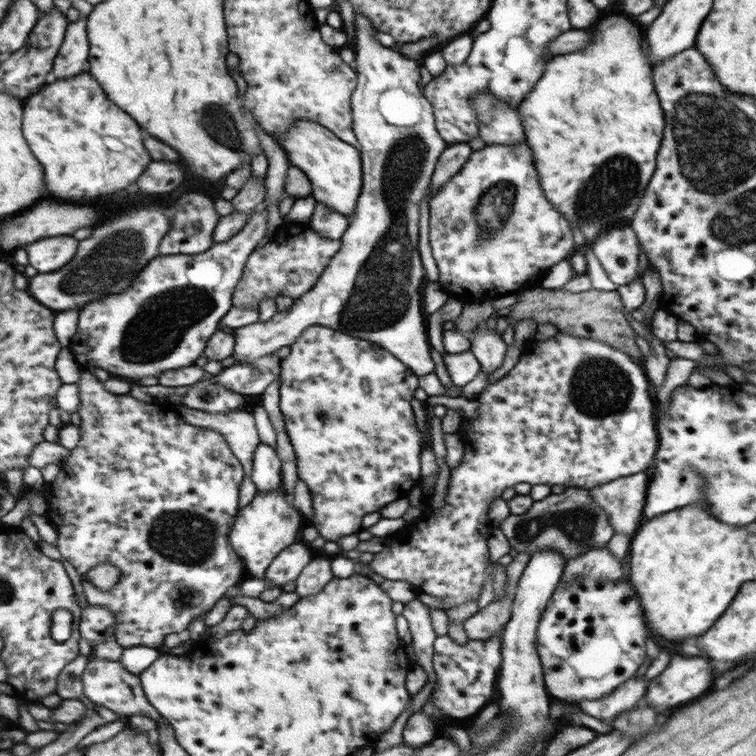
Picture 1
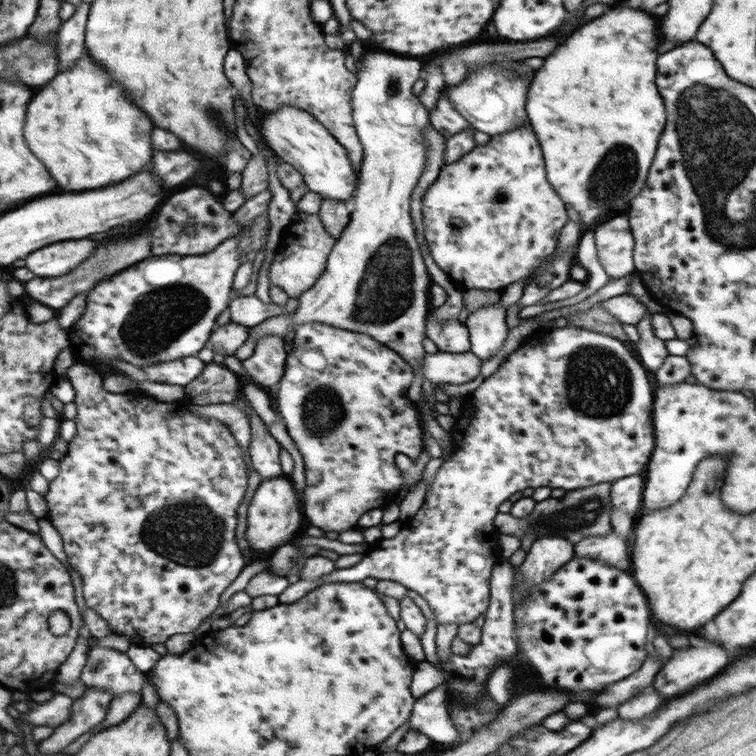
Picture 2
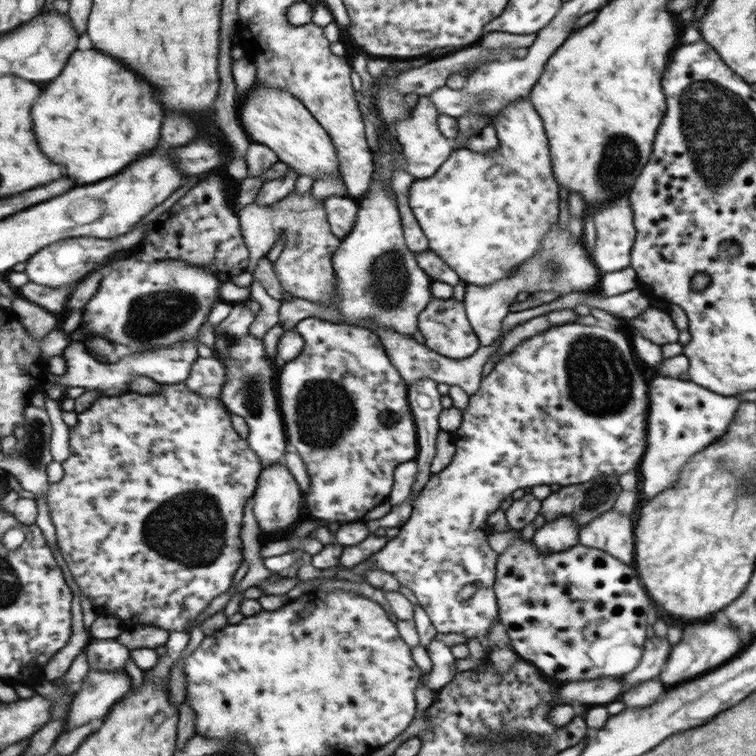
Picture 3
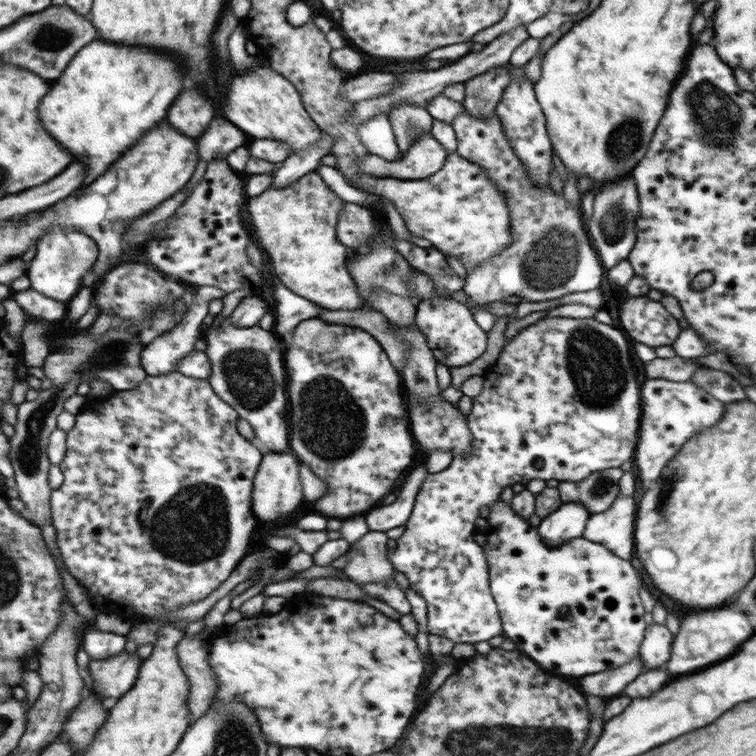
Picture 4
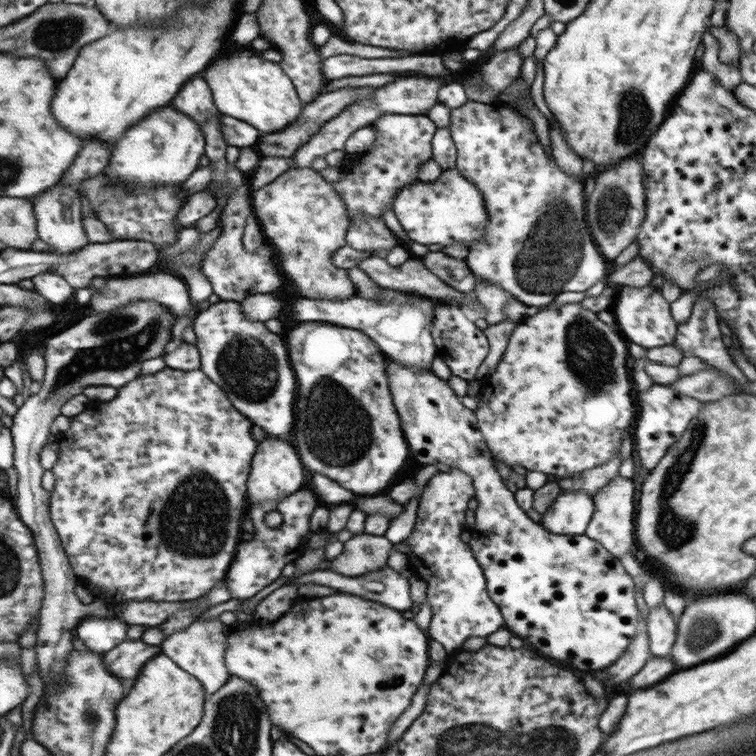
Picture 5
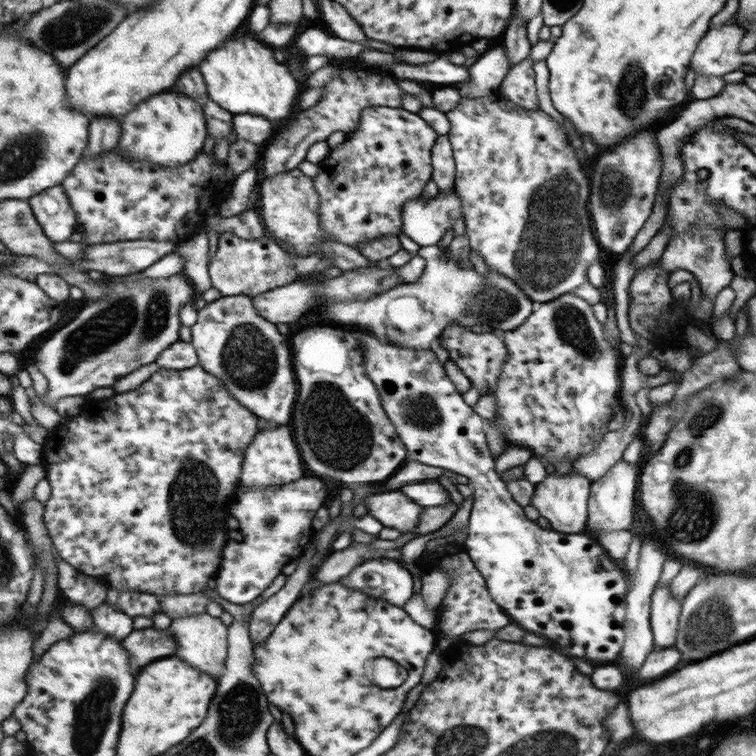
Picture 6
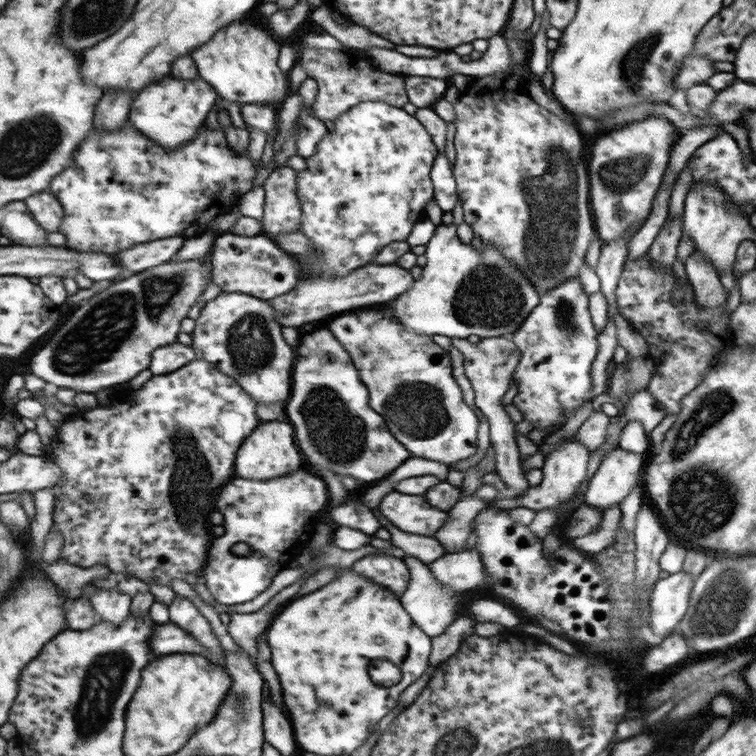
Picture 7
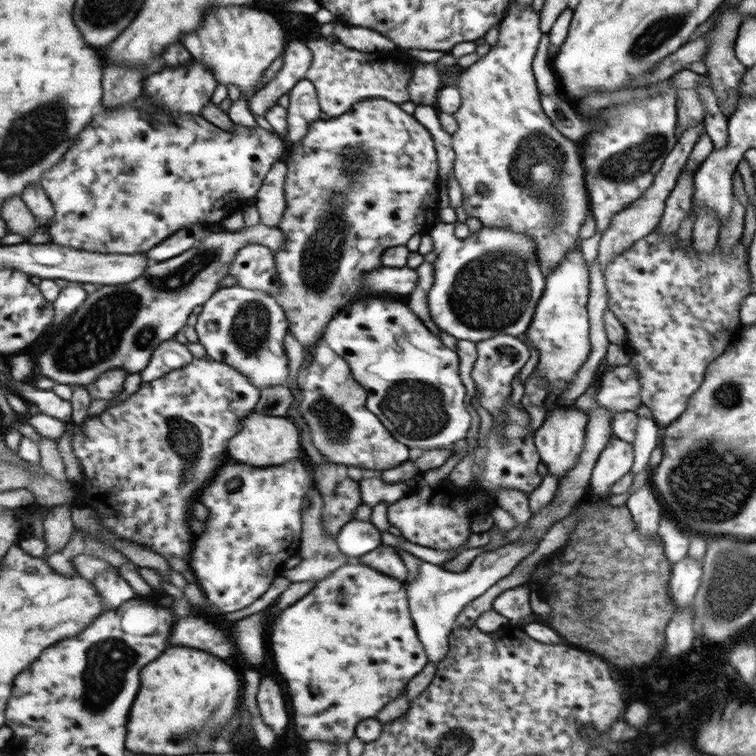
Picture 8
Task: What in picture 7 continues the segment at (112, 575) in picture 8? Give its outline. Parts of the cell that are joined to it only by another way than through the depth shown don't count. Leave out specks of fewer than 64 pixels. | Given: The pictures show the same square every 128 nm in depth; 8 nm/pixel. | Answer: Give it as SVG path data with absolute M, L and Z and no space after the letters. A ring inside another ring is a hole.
M95 590L90 596L99 620L120 625L132 615L132 596L121 594L119 590Z

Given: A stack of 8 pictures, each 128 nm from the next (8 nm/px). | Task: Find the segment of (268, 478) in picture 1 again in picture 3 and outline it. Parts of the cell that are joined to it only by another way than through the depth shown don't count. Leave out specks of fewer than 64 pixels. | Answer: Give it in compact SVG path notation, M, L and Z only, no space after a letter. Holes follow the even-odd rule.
M250 333L244 337L228 341L228 359L223 359L227 371L227 382L220 398L227 405L231 414L243 418L248 426L246 442L258 456L263 466L281 462L282 456L288 450L288 444L283 438L281 416L277 410L277 398L273 392L273 376L275 370L268 361L264 342Z

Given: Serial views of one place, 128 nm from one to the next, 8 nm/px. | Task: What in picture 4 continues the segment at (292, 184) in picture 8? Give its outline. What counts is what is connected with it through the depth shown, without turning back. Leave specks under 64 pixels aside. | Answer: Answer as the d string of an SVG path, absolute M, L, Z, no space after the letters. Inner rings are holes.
M397 105L389 111L388 121L398 148L396 158L399 159L408 152L410 144L416 140L416 134L420 130L430 132L433 120L427 114L426 108L417 105Z

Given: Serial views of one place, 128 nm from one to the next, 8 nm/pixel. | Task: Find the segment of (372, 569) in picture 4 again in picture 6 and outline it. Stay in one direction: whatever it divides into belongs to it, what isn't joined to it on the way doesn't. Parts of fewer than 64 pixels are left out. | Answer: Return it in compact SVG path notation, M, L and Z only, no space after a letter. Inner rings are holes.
M402 534L397 540L381 540L375 539L371 543L351 544L347 549L341 551L331 551L322 560L317 568L317 572L313 574L313 578L322 585L330 583L338 583L343 577L349 574L352 568L369 559L383 558L385 550L401 549L407 542L408 536Z

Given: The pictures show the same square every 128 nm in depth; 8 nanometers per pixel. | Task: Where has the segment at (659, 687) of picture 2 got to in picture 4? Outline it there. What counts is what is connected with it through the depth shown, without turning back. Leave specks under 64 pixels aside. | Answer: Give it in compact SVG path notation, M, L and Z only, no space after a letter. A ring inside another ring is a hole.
M725 604L723 608L699 610L699 614L691 612L681 620L678 632L672 637L671 652L664 669L669 674L691 674L709 664L721 662L729 658L751 636L751 632L753 630L745 613L734 609L731 604Z

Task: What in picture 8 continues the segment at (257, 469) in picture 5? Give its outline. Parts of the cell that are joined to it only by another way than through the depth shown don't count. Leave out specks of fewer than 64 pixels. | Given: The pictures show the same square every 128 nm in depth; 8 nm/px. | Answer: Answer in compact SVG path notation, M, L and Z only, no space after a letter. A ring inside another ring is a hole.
M251 411L240 422L240 429L231 437L229 458L246 465L262 467L280 465L293 461L299 456L300 434L297 434L296 424L291 424L287 417L276 417L258 414Z

